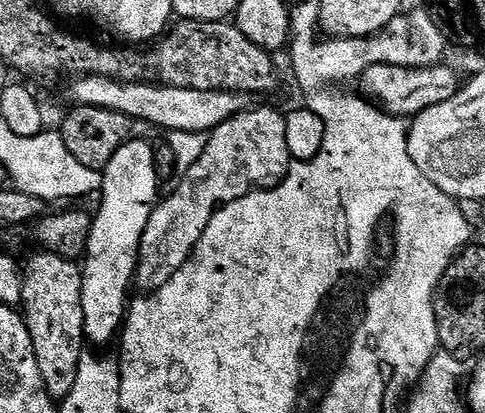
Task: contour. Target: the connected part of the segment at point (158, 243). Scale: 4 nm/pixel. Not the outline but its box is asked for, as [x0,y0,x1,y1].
[134,105,293,292]

